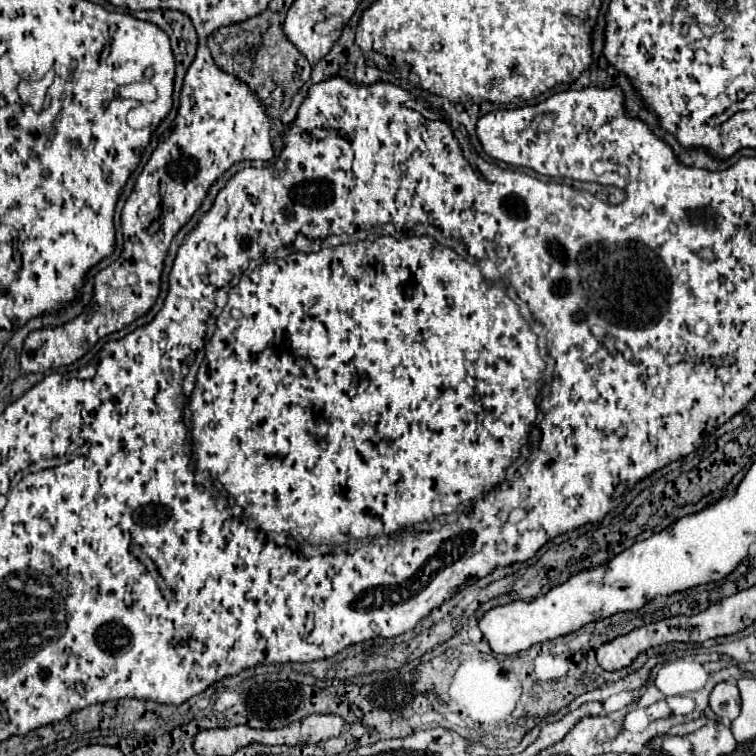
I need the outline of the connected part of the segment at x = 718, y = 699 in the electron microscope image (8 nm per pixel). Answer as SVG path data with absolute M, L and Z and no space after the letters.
M732 682L716 684L710 694L710 708L724 722L736 720L740 714L740 694L738 694L736 684Z

